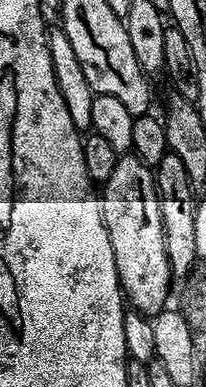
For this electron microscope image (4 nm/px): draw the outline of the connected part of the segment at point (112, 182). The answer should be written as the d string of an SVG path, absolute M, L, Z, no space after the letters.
M122 155L115 170L111 170L111 178L107 178L100 189L99 199L101 217L111 238L111 250L115 254L117 277L124 299L144 316L158 316L166 311L169 283L174 283L175 277L169 269L165 249L163 214L159 214L159 194L154 169L137 155Z

